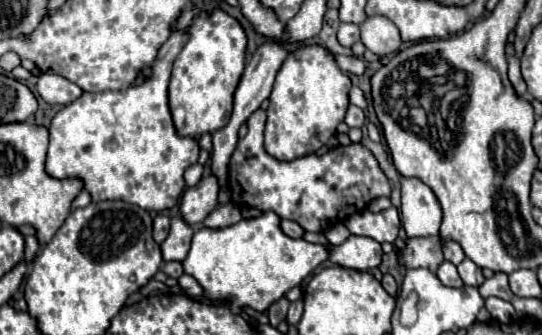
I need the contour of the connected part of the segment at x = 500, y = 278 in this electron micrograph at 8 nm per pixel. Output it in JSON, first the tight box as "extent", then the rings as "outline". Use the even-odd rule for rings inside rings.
{"extent":[478,273,514,301],"outline":[[[494,273],[492,279],[486,279],[482,285],[478,285],[478,291],[484,299],[490,297],[490,295],[496,295],[496,297],[506,299],[506,301],[514,299],[514,295],[508,287],[508,275],[506,273]]]}

